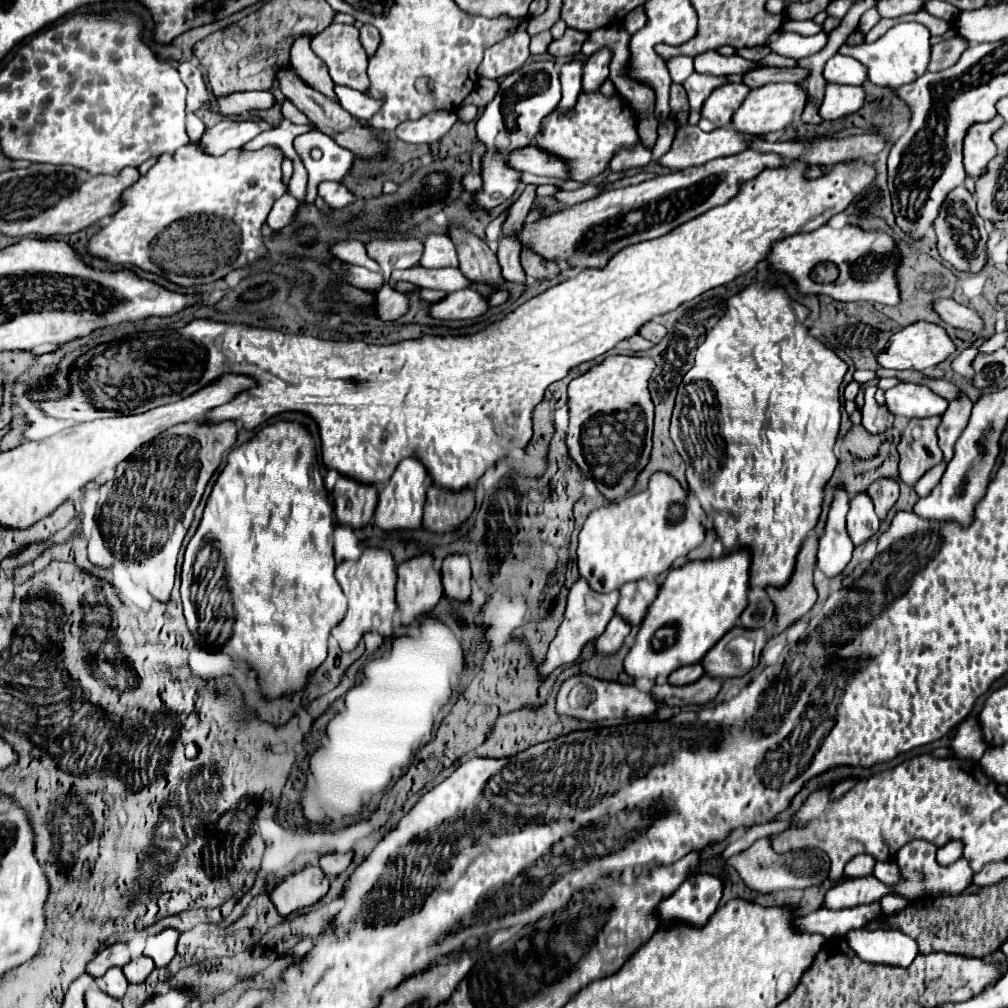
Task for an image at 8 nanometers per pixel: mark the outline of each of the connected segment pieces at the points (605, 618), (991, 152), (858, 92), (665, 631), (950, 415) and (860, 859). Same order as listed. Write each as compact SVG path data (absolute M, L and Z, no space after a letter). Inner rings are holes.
M583 578L573 584L573 588L569 590L565 620L563 620L563 624L559 626L557 636L555 636L553 642L549 644L547 658L545 658L545 662L541 664L541 668L539 668L541 680L549 678L555 668L563 668L563 666L569 666L569 664L577 662L577 658L581 656L585 644L591 642L591 640L597 640L597 638L605 632L605 626L607 626L609 620L615 616L615 606L617 606L617 602L619 602L617 596L619 596L617 590L611 592L611 594L601 594L601 596L599 596L599 594L593 594L593 590L589 590L589 586L587 586L587 582L583 582ZM591 596L595 596L595 600L601 602L601 610L599 610L597 614L589 614L589 612L587 612L587 598L591 598Z
M997 114L991 122L973 126L967 132L967 138L963 144L963 166L967 176L971 176L973 180L977 180L987 170L989 160L995 158L997 148L991 140L991 134L997 128L1001 128L1001 124L1003 124L1003 118Z
M829 84L819 114L823 120L839 120L857 112L863 106L863 102L865 102L863 86Z
M739 550L717 560L695 560L671 570L623 660L625 674L633 680L647 678L651 682L663 682L677 668L701 662L719 638L735 626L747 606L749 564L749 552Z
M960 393L959 398L949 402L937 428L939 448L943 450L943 462L949 462L953 458L953 446L967 426L972 408L973 402L963 393Z
M859 854L859 856L851 858L851 860L845 864L843 876L845 876L845 878L867 876L867 874L873 872L873 866L875 866L875 860L873 860L869 854Z

